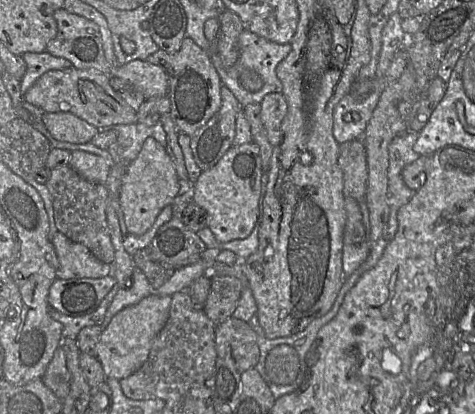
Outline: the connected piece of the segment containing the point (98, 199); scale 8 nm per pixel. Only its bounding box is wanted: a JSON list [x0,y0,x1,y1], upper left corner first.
[46,165,115,264]

